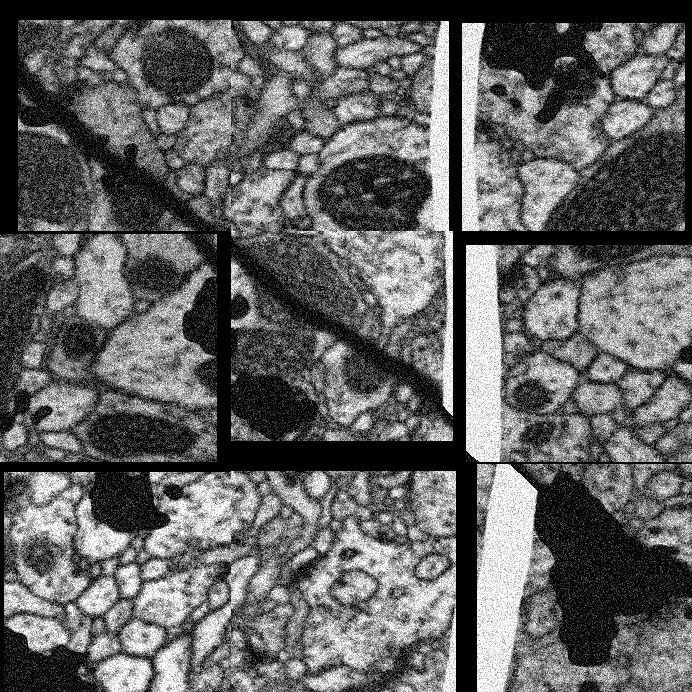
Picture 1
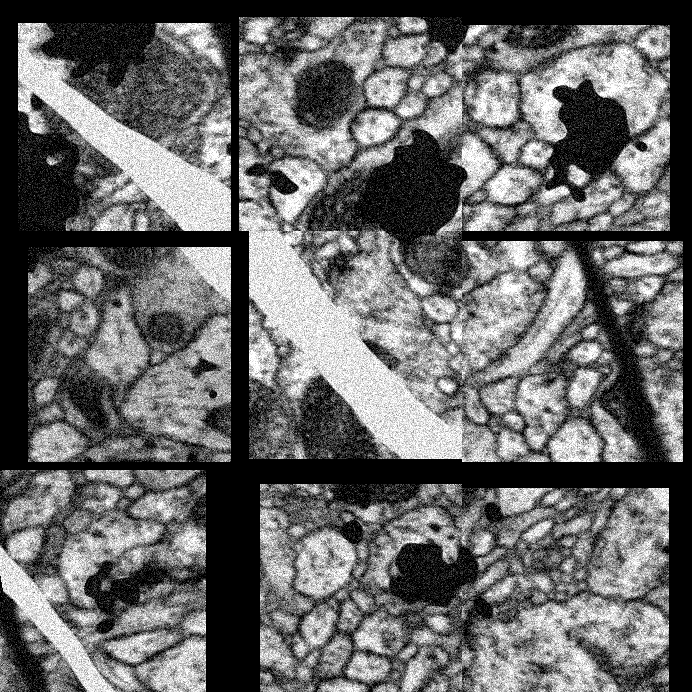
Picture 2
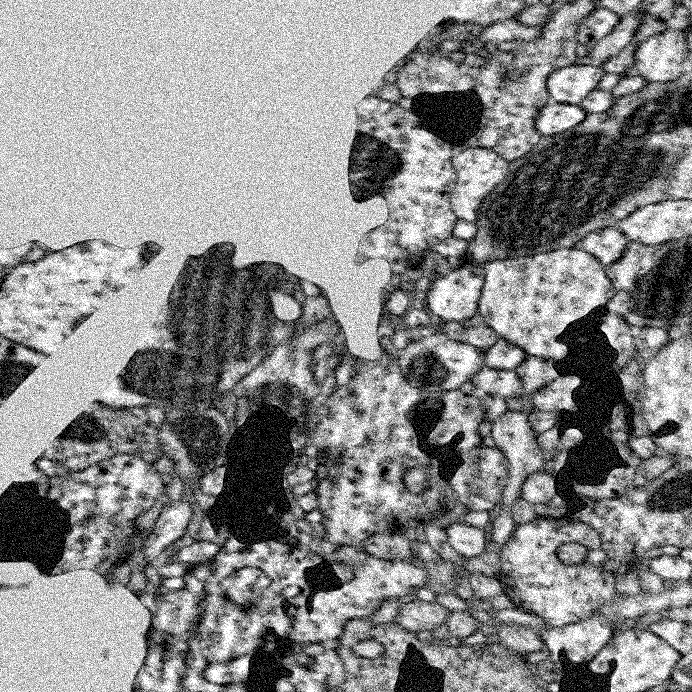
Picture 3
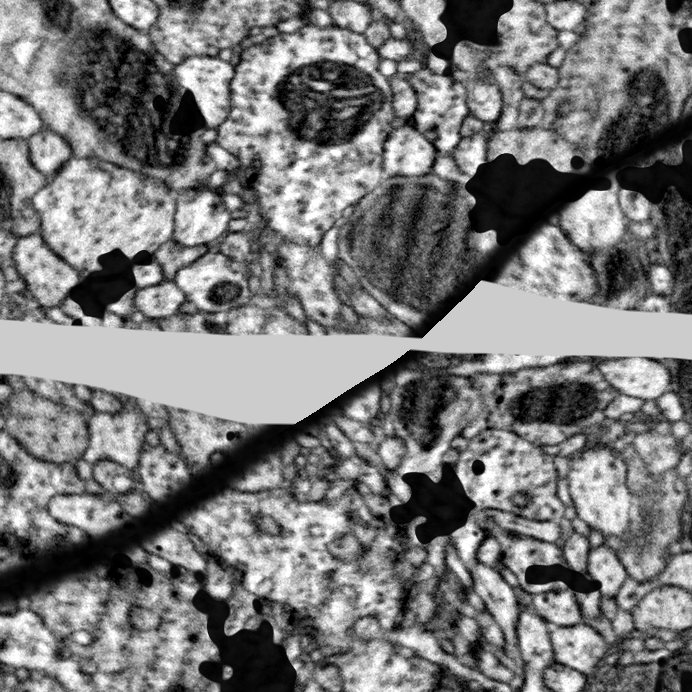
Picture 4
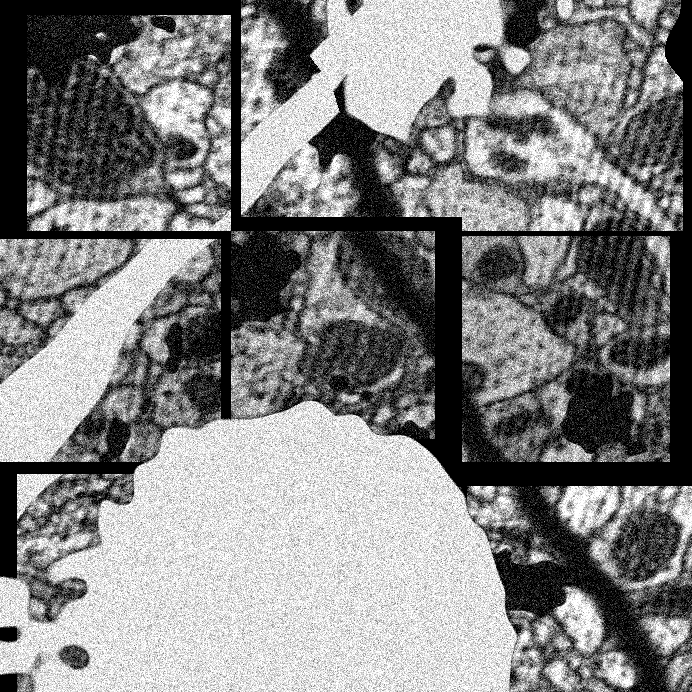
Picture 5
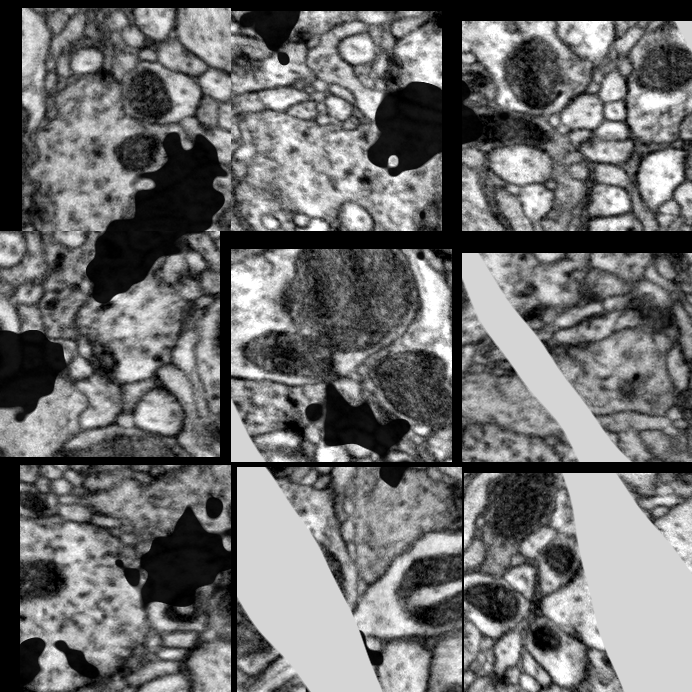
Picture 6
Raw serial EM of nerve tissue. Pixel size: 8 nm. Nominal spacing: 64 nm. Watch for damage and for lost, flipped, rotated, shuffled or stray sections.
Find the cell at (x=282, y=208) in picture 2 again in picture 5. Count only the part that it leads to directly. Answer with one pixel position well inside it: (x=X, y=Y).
(x=177, y=109)

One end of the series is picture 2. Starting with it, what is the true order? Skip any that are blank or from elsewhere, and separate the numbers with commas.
2, 4, 1, 3, 5, 6

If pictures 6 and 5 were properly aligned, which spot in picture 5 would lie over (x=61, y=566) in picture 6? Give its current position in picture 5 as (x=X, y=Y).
(x=280, y=57)

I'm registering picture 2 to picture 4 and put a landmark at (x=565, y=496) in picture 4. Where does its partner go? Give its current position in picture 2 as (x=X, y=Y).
(x=362, y=565)

